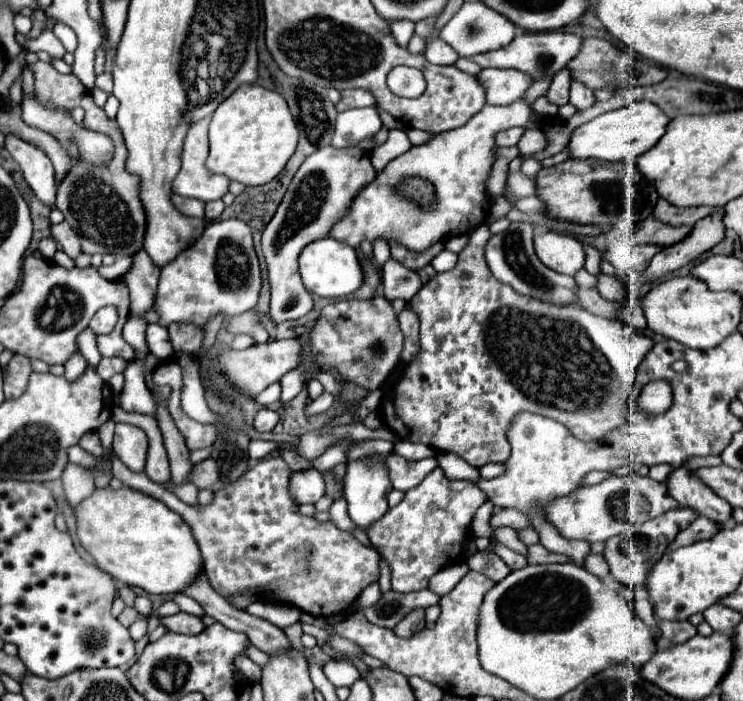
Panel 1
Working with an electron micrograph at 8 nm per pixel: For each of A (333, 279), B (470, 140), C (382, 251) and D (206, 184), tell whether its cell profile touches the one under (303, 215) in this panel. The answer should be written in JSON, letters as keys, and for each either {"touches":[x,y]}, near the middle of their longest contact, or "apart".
{"A":{"touches":[297,265]},"B":{"touches":[351,203]},"C":"apart","D":"apart"}

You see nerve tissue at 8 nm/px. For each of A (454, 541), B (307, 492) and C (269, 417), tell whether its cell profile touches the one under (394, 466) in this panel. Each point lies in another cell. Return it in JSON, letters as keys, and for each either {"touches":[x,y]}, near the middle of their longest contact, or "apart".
{"A":{"touches":[421,480]},"B":"apart","C":"apart"}

